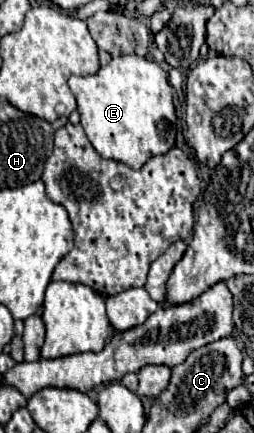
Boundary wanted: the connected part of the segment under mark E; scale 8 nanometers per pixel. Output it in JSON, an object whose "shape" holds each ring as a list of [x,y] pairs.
{"shape":[[[119,55],[95,75],[69,77],[69,87],[77,99],[81,125],[103,159],[115,159],[131,169],[141,169],[151,157],[175,147],[173,87],[167,81],[167,73],[155,61]]]}

